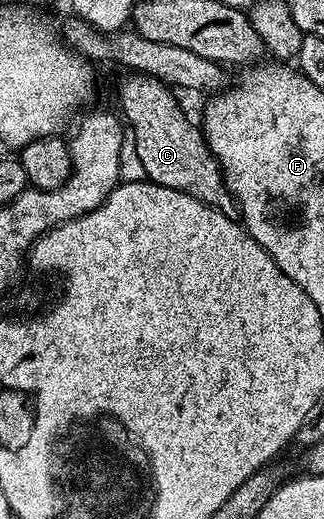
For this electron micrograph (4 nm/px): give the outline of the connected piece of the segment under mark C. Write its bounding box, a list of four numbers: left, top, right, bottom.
[118,75,240,218]

